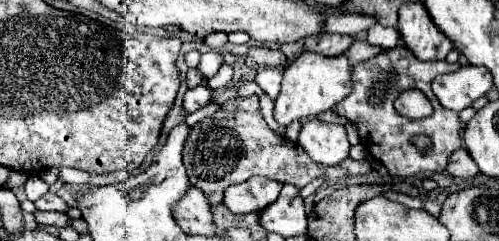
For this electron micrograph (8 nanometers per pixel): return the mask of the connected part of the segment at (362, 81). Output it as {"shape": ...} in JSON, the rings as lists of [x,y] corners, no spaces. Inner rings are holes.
{"shape":[[[393,48],[387,50],[375,58],[369,58],[365,62],[355,64],[355,88],[347,100],[341,100],[333,110],[349,122],[353,122],[359,130],[361,142],[365,144],[367,152],[381,162],[391,176],[415,176],[419,172],[443,172],[449,156],[461,146],[461,130],[465,124],[459,120],[459,114],[453,110],[447,110],[439,104],[435,94],[431,92],[431,82],[439,74],[455,72],[459,68],[459,62],[449,64],[447,60],[435,60],[435,62],[423,62],[411,54],[407,48]],[[407,88],[419,88],[421,92],[427,94],[431,100],[435,112],[429,118],[421,120],[409,120],[401,116],[395,108],[393,102],[395,98],[407,90]],[[415,134],[427,134],[433,140],[433,148],[429,152],[421,152],[411,144],[411,136]]]}

